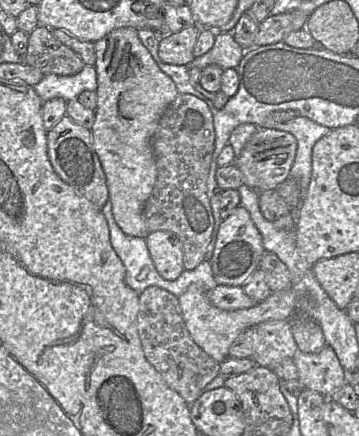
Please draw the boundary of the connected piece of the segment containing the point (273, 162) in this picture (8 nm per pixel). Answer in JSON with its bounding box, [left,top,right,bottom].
[234,128,297,192]

